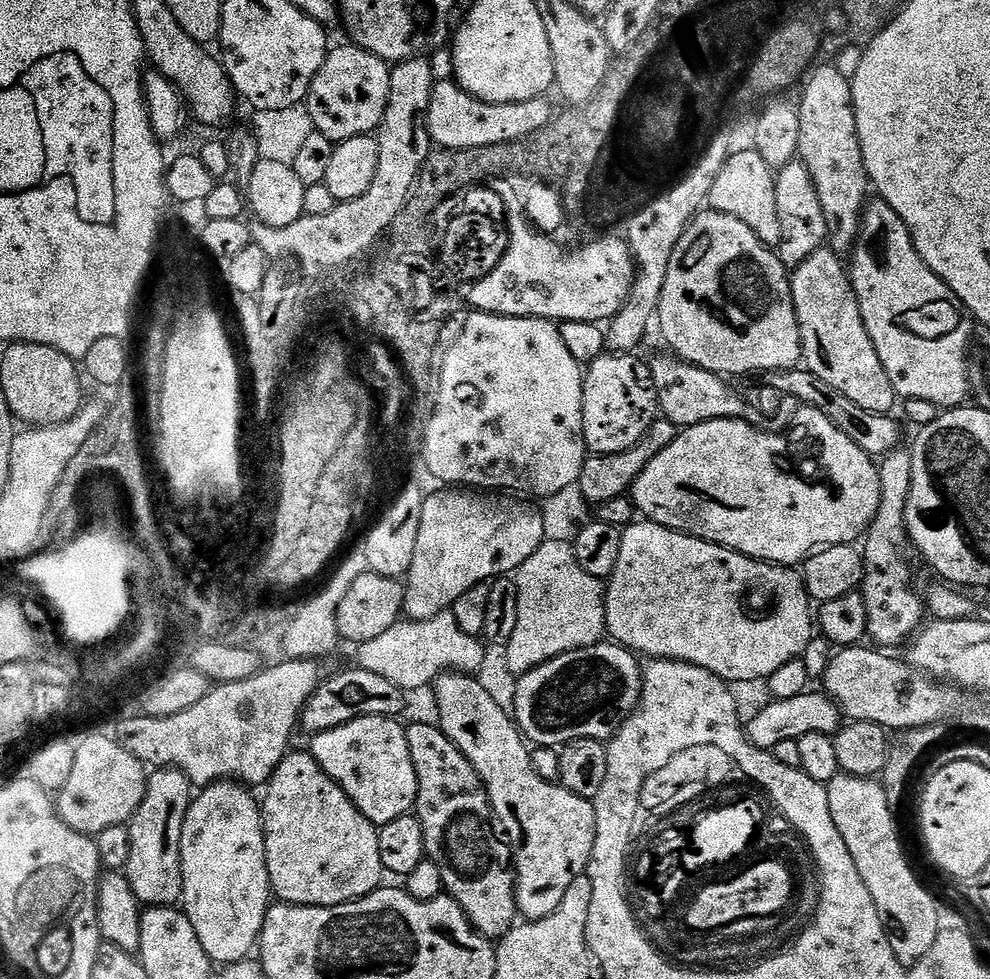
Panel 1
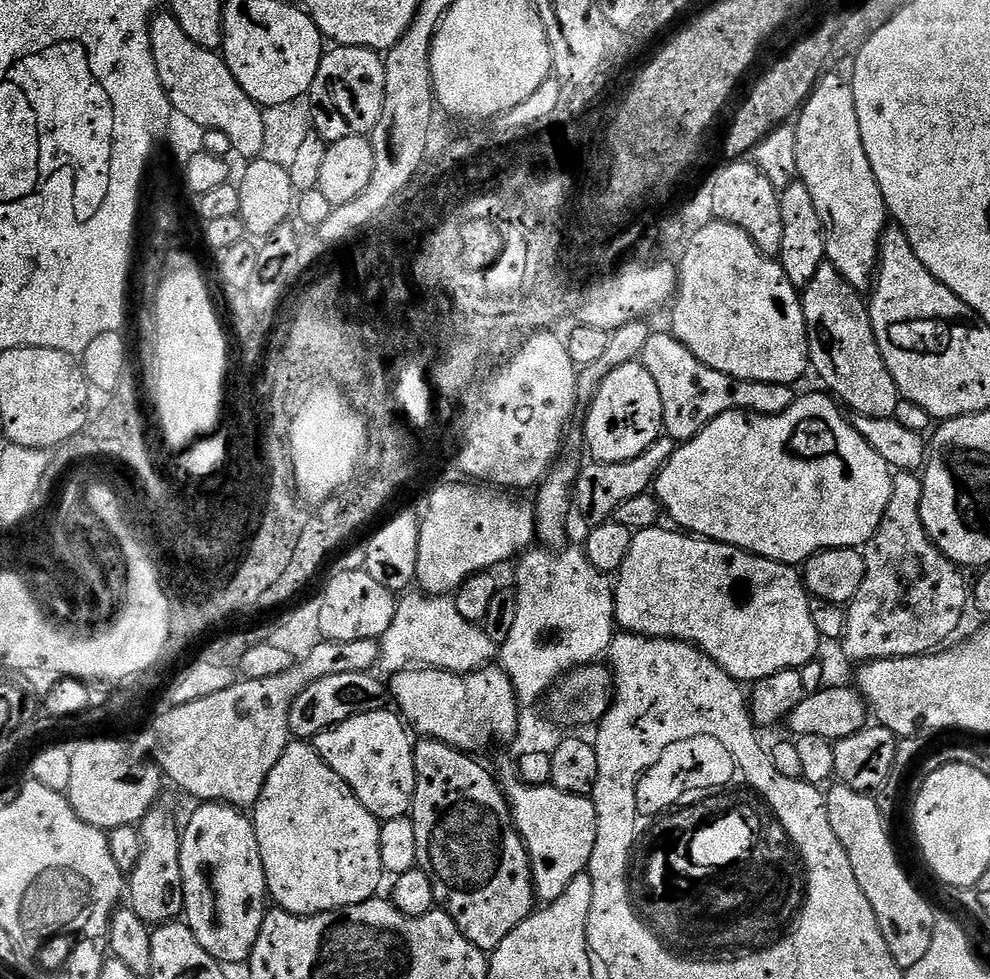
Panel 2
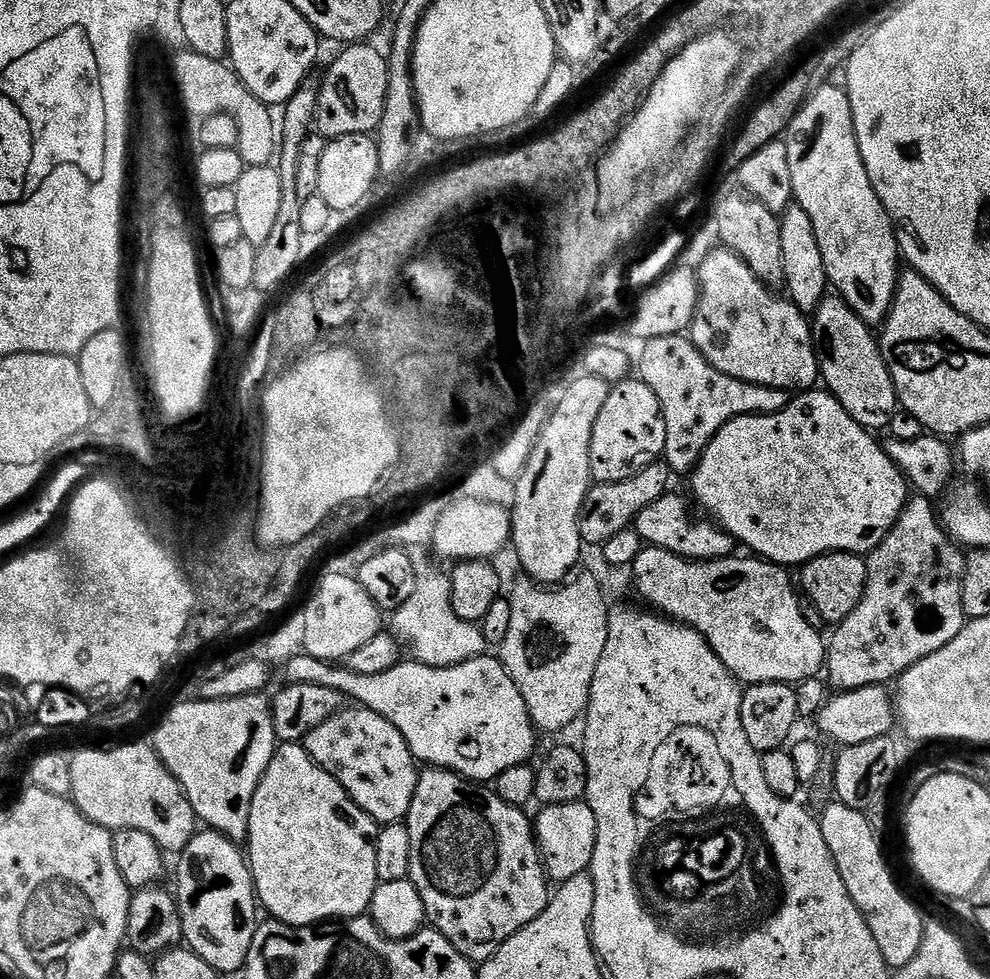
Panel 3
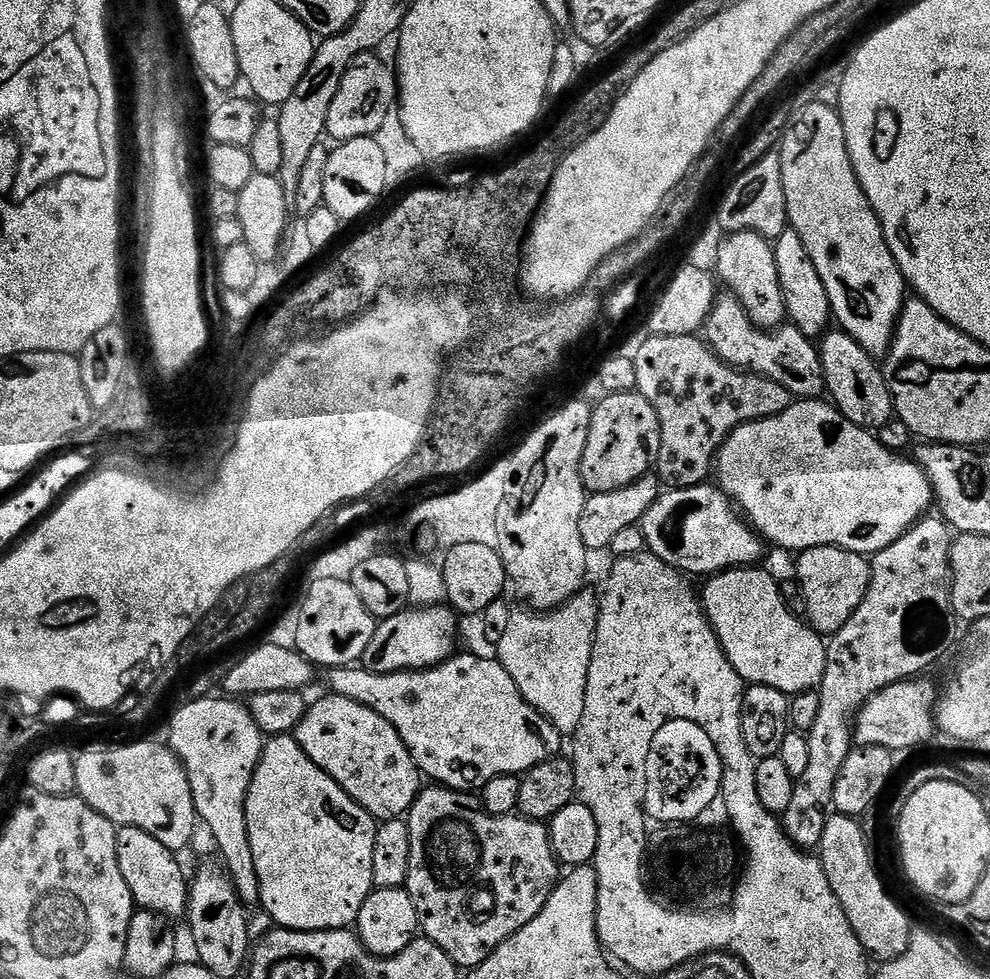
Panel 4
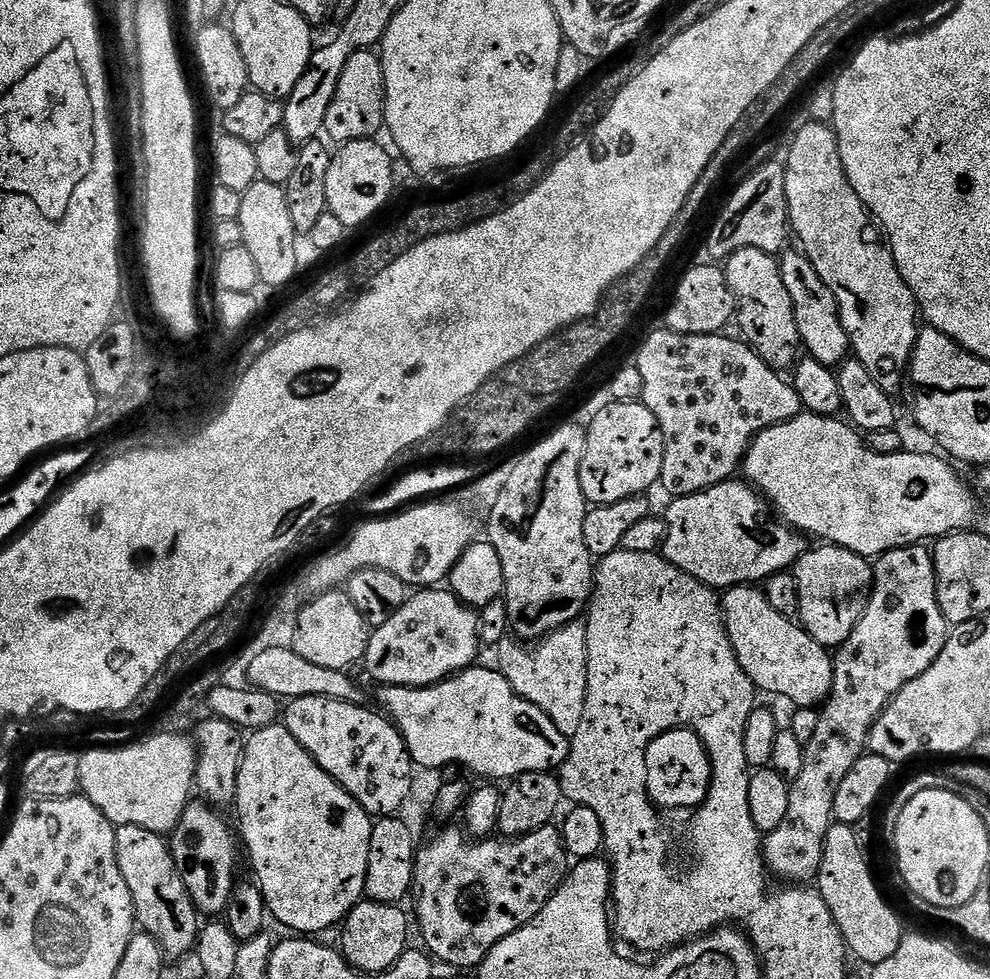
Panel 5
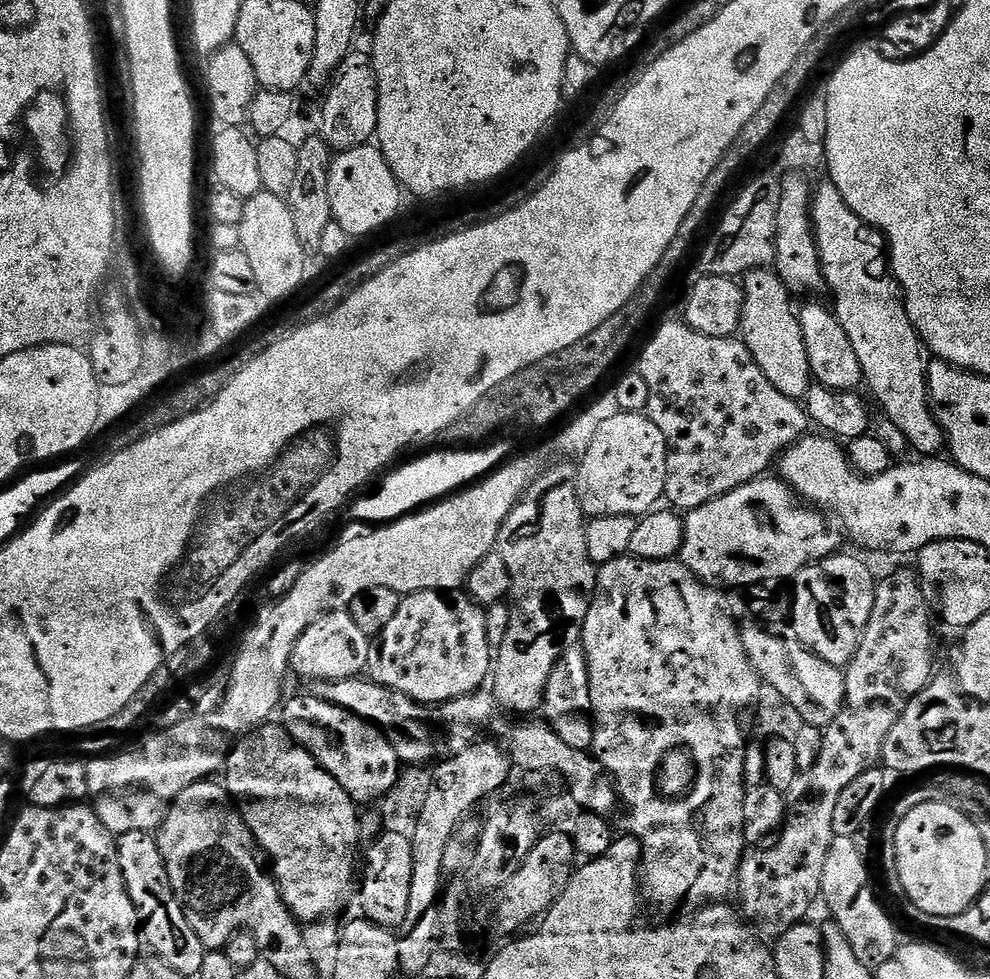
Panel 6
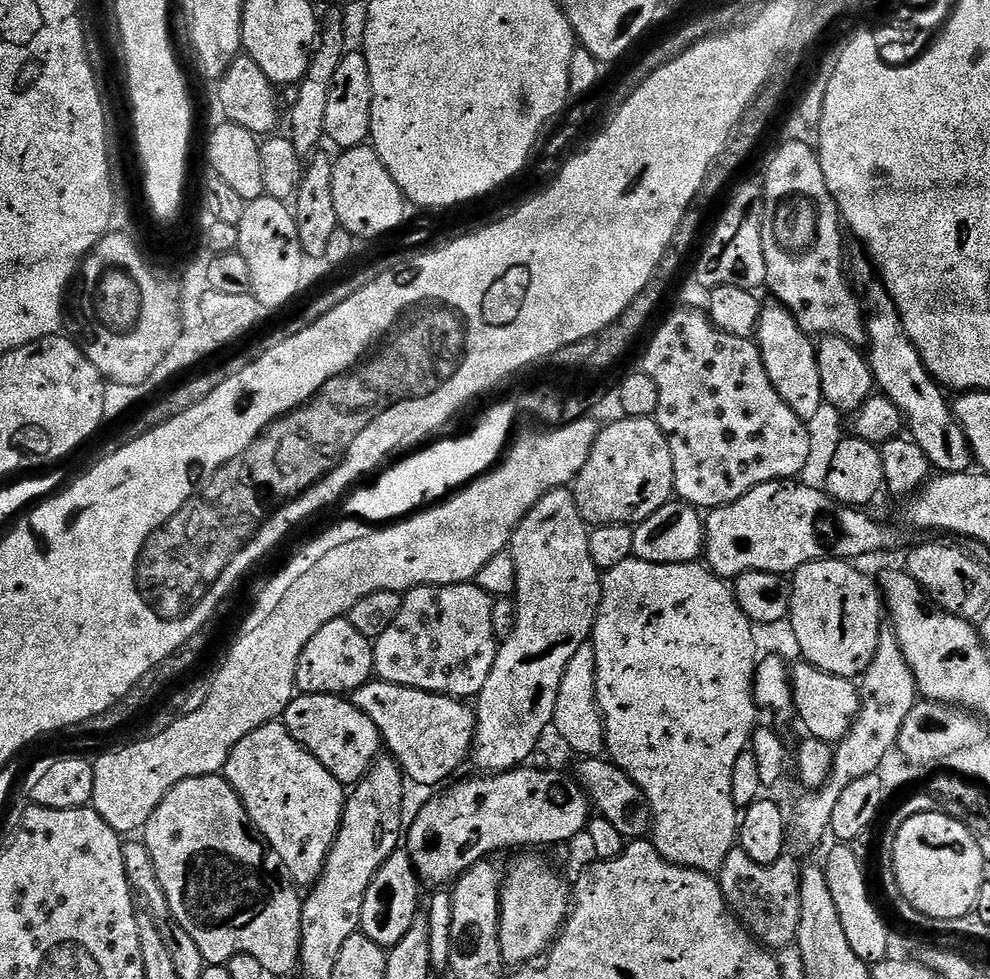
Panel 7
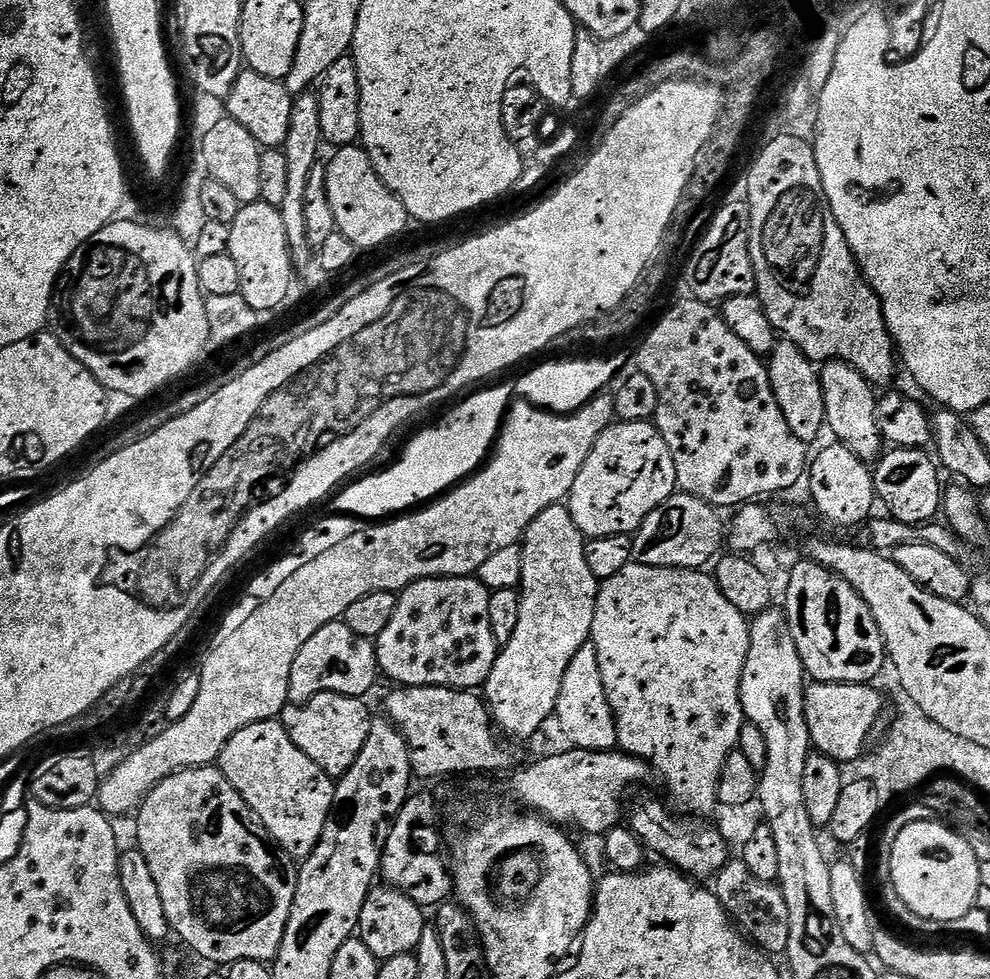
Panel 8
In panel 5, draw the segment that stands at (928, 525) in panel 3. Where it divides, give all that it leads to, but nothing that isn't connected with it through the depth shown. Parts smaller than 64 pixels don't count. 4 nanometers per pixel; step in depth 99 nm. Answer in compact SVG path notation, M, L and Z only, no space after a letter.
M911 544L908 548L890 550L885 556L879 557L874 564L872 590L862 618L854 626L850 638L846 638L846 642L835 649L832 689L819 709L820 717L818 727L814 729L814 738L810 738L810 742L804 746L802 774L791 781L790 810L786 810L782 826L767 833L762 840L764 867L775 879L777 876L780 882L804 886L819 877L826 834L834 823L832 811L836 788L842 786L842 778L850 774L854 762L865 755L870 730L886 705L898 694L898 690L902 690L902 686L906 686L906 682L914 682L918 674L926 674L926 670L930 670L946 646L949 631L949 622L938 606L936 571L931 551L924 544Z

